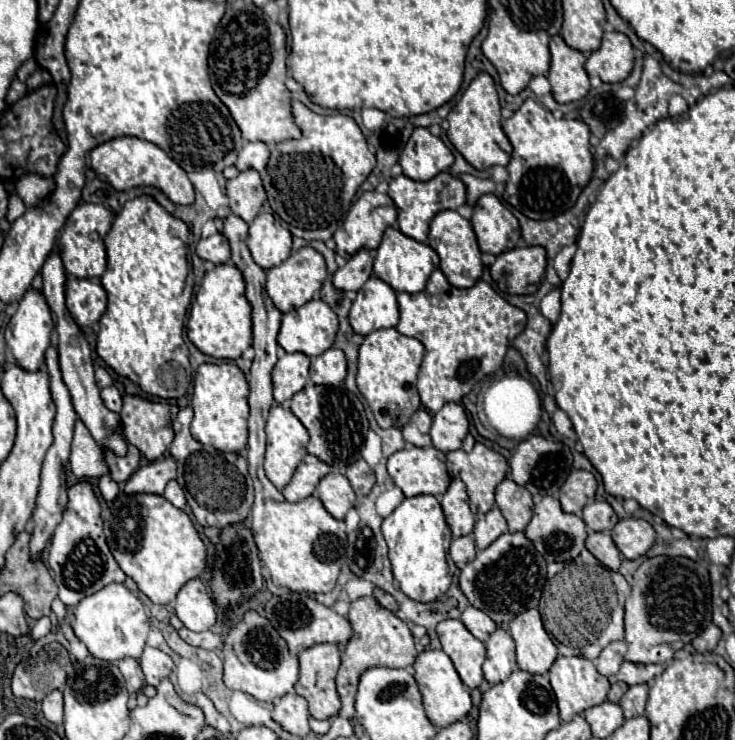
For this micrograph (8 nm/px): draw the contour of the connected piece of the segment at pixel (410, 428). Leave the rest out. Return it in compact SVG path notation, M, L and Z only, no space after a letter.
M418 409L410 421L402 427L402 433L404 433L404 439L416 447L430 447L432 441L430 441L430 425L432 425L432 415L426 411L426 409Z

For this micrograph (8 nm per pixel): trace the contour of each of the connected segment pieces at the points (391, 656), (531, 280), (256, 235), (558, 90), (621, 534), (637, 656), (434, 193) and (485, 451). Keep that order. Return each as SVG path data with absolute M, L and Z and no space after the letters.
M360 597L352 601L348 621L352 623L354 635L342 653L342 665L336 677L338 695L342 699L340 717L346 717L346 719L354 715L354 697L356 697L358 679L366 669L370 667L410 667L418 655L414 647L414 637L408 625L400 617L396 617L392 611L384 609L374 597Z
M516 247L496 257L496 261L490 265L490 275L500 291L508 295L530 295L538 291L544 269L544 247Z
M264 211L250 223L246 243L254 261L266 271L286 261L292 251L290 231L284 229L272 213Z
M560 35L550 39L550 53L552 63L548 81L552 85L554 99L558 103L570 103L586 97L590 91L590 79L584 71L586 57L580 51L568 47Z
M634 517L618 521L610 533L616 547L622 551L626 559L638 559L646 555L656 539L656 531L652 529L652 525L644 519Z
M650 557L644 559L634 573L632 593L626 599L626 661L632 663L666 663L682 645L696 639L712 623L712 587L706 561L692 561L686 557Z
M442 171L430 181L414 181L406 175L398 175L390 181L388 195L394 199L396 209L398 209L400 231L416 241L426 241L430 221L436 213L444 209L458 209L466 203L466 185L458 177L454 177L450 171Z
M476 443L470 453L462 449L448 453L446 465L451 478L464 481L472 513L484 515L490 511L494 505L494 491L508 471L506 459L486 445Z

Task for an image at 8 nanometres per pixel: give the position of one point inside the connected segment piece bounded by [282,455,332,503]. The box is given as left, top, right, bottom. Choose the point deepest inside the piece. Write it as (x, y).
(311, 470)

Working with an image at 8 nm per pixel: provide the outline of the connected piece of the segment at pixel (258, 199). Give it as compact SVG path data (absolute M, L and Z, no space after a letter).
M254 169L242 171L238 173L238 177L228 179L226 189L232 213L242 217L246 223L250 223L258 215L262 203L266 201L266 191L262 187L260 173Z

